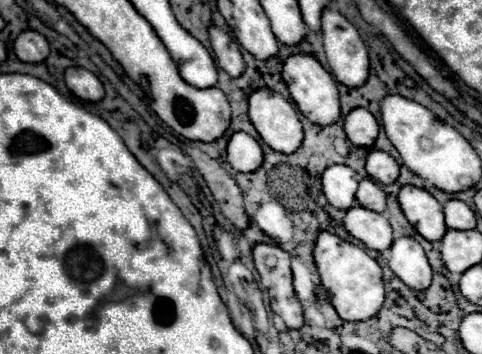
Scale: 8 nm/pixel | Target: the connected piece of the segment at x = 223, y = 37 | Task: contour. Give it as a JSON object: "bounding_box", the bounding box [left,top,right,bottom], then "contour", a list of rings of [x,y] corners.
{"bounding_box":[210,26,244,78],"contour":[[[212,26],[210,28],[210,42],[214,48],[214,54],[218,58],[218,64],[224,72],[228,72],[232,78],[240,76],[244,72],[244,58],[240,54],[238,42],[226,34],[224,30]]]}

